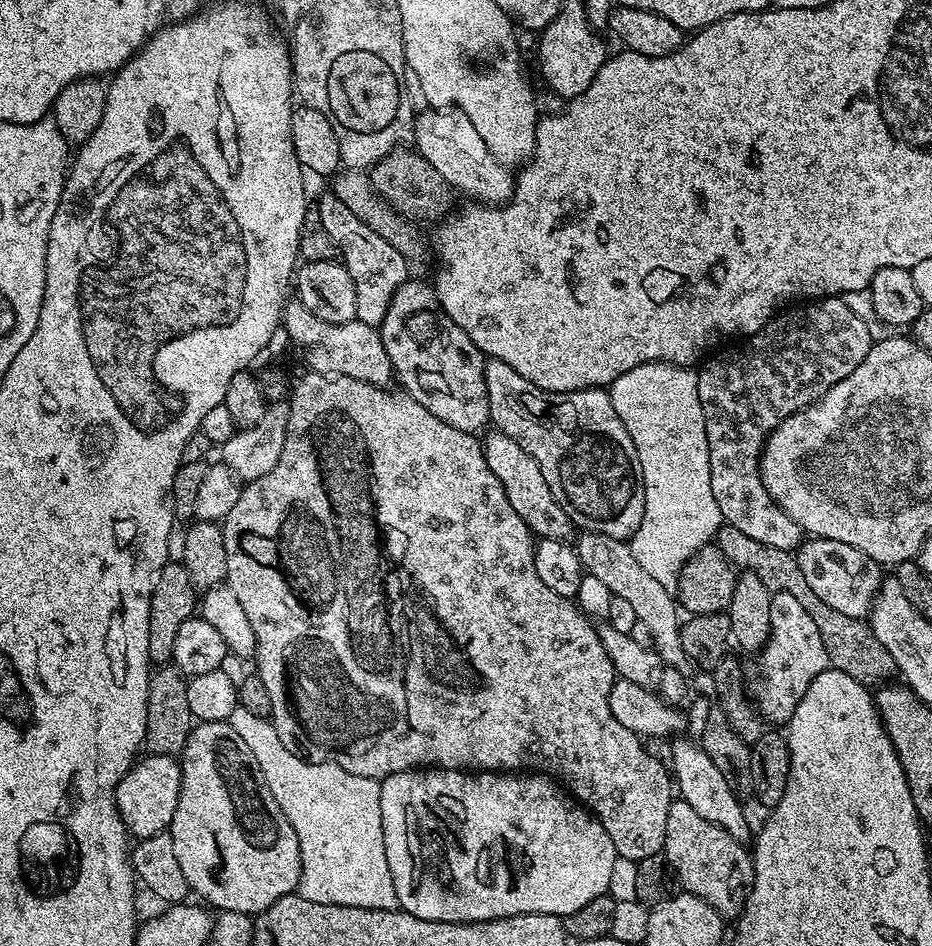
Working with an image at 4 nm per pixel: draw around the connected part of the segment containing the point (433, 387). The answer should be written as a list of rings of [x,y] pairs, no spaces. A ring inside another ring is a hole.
[[[412,278],[401,286],[378,331],[395,379],[398,384],[400,380],[399,387],[403,391],[458,430],[476,434],[479,428],[489,427],[490,398],[486,394],[484,373],[486,357],[474,342],[470,342],[466,330],[459,328],[440,309],[440,299],[431,283],[423,284]]]

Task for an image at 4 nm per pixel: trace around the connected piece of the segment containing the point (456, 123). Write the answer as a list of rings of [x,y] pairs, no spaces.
[[[427,107],[421,111],[414,120],[414,143],[415,151],[420,153],[422,158],[426,158],[426,162],[430,162],[430,166],[434,166],[434,170],[438,170],[438,174],[442,174],[442,178],[457,193],[465,192],[465,197],[471,198],[473,201],[489,206],[503,206],[508,203],[512,197],[514,187],[514,172],[509,165],[503,164],[487,149],[486,143],[482,142],[482,137],[474,130],[474,125],[467,118],[462,109],[457,107]]]

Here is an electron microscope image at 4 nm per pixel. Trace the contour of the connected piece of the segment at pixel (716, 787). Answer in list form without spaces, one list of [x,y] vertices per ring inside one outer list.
[[[675,739],[670,752],[670,770],[673,774],[674,784],[679,797],[693,807],[706,822],[714,822],[715,825],[725,829],[734,840],[746,844],[751,841],[753,832],[748,828],[743,803],[739,797],[733,794],[726,778],[719,772],[718,766],[711,761],[695,741]]]

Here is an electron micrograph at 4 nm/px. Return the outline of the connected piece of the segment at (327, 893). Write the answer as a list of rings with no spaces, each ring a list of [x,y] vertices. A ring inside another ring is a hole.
[[[238,706],[230,723],[246,746],[256,752],[274,802],[282,806],[282,814],[290,818],[290,826],[298,834],[298,850],[302,854],[298,895],[310,902],[334,906],[397,907],[382,834],[380,781],[362,778],[331,762],[311,764],[303,760],[303,755],[282,746],[271,719],[245,708]]]

